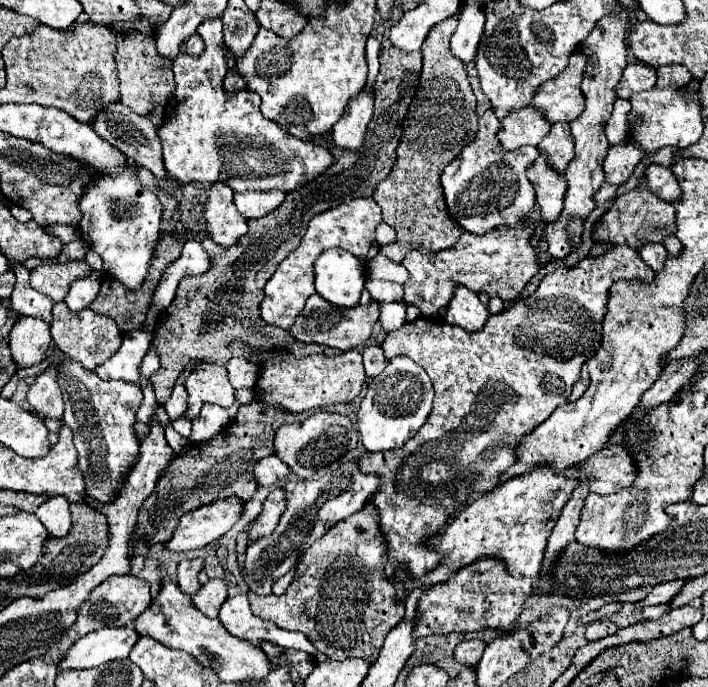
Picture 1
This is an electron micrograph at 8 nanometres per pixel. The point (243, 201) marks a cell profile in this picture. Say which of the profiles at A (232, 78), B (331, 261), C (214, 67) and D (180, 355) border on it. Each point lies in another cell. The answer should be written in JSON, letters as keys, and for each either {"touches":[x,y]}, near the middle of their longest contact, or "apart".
{"A":"apart","B":"apart","C":{"touches":[260,190]},"D":{"touches":[271,211]}}

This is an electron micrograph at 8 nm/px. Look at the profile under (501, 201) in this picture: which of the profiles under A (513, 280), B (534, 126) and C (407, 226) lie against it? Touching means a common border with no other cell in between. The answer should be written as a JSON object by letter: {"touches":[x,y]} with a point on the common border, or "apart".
{"A":{"touches":[496,227]},"B":{"touches":[504,147]},"C":{"touches":[442,186]}}

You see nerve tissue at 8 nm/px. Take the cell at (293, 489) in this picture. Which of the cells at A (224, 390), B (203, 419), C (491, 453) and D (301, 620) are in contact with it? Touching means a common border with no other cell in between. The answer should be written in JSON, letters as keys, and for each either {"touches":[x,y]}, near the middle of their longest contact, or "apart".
{"A":"apart","B":"apart","C":{"touches":[370,472]},"D":{"touches":[332,527]}}

